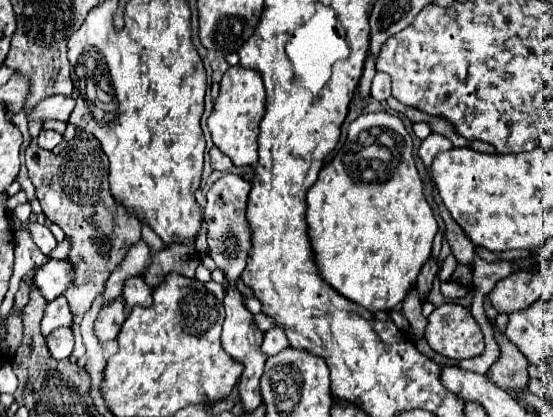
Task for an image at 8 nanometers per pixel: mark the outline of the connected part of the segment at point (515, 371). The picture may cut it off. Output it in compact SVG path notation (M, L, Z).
M495 332L495 338L501 346L501 358L489 368L487 378L495 382L495 386L503 388L509 394L519 394L529 388L529 362L527 358L515 348L511 342L507 342L505 334Z

